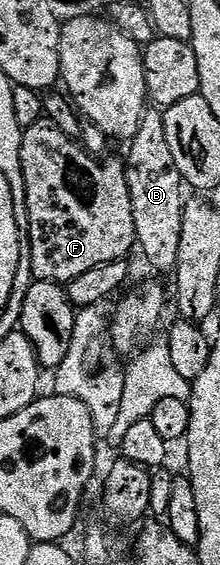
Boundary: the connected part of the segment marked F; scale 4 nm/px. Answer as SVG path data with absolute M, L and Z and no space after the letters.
M38 123L24 130L21 135L21 174L25 180L25 216L27 218L27 261L31 266L31 273L38 281L55 281L68 283L74 281L83 271L91 271L91 267L99 267L99 263L111 263L128 258L129 252L134 252L137 236L135 235L135 215L131 215L131 195L127 191L125 166L120 160L109 161L100 165L83 146L77 145L74 138L63 135L53 125Z

